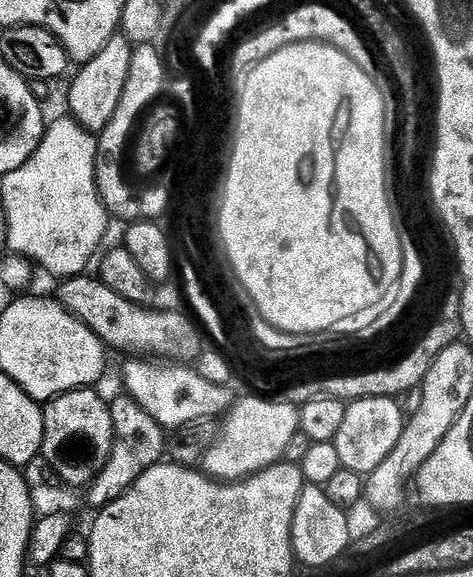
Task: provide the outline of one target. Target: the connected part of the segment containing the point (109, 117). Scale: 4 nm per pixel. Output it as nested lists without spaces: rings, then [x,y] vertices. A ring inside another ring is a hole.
[[[117,35],[94,55],[94,59],[79,66],[80,74],[71,78],[72,86],[68,89],[68,109],[71,118],[93,135],[103,133],[106,126],[114,119],[120,106],[122,91],[126,91],[126,79],[130,75],[133,46],[123,37]]]

